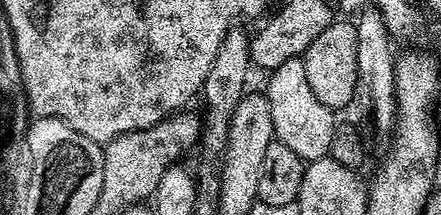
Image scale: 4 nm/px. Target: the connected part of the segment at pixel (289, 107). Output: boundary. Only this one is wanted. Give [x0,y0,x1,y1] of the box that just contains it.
[266,59,338,162]

